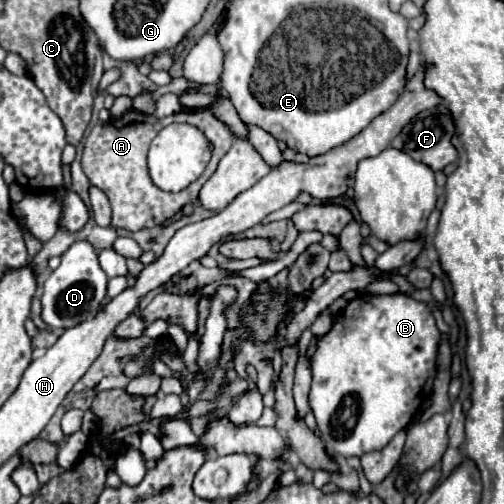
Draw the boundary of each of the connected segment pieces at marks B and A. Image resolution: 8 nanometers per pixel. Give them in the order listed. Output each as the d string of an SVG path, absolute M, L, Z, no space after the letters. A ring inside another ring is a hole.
M402 293L358 295L352 299L336 317L334 327L318 339L318 349L312 357L310 407L326 447L340 457L362 457L364 453L384 449L390 439L410 423L420 401L432 391L438 339L440 331L426 303L414 301Z
M212 113L208 115L178 115L178 117L122 117L114 119L108 125L96 125L84 145L82 153L82 167L90 183L98 183L98 189L106 193L112 205L112 227L122 227L128 231L140 231L144 227L154 227L170 219L176 211L180 211L186 203L196 203L198 201L198 191L200 187L210 179L210 175L216 171L218 161L228 153L232 147L232 133L224 129L222 121L216 121ZM170 123L190 123L198 127L212 143L214 143L214 153L212 159L206 167L206 171L184 191L180 193L164 193L152 185L146 169L146 153L152 143L152 139Z

